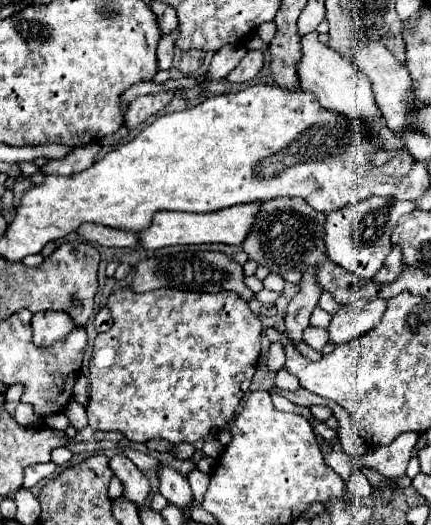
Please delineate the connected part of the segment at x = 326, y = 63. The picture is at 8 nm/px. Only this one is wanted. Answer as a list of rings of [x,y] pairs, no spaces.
[[[317,31],[301,37],[301,59],[297,61],[297,77],[299,77],[299,87],[305,91],[313,91],[325,109],[347,113],[347,117],[351,119],[367,121],[371,125],[373,139],[383,149],[399,149],[399,139],[395,139],[395,133],[387,129],[387,125],[383,123],[383,115],[379,115],[379,107],[375,107],[369,79],[349,59],[341,57],[331,47],[323,45],[319,41]]]

